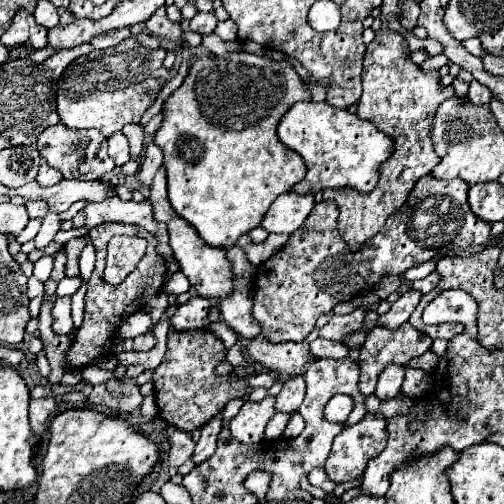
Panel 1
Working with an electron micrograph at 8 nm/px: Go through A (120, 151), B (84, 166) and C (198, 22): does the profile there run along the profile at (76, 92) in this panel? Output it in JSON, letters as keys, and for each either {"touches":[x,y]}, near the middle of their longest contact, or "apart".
{"A":{"touches":[114,132]},"B":{"touches":[84,128]},"C":"apart"}

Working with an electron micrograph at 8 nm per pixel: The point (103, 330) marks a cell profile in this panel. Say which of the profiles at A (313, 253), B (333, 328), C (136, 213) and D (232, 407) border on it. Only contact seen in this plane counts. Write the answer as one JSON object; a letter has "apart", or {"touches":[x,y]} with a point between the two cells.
{"A":"apart","B":"apart","C":{"touches":[140,227]},"D":"apart"}

